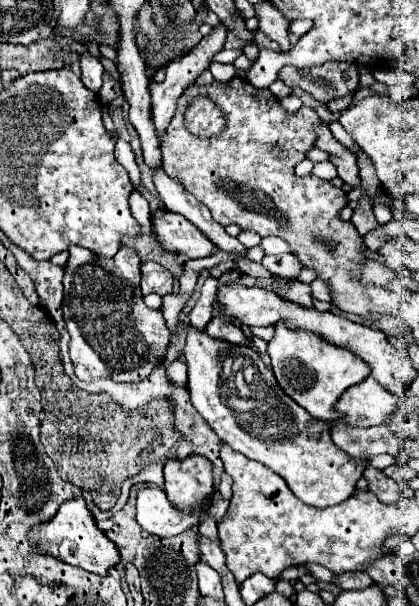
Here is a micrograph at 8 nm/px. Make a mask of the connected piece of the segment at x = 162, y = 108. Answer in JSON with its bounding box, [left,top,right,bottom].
[150,23,228,139]

